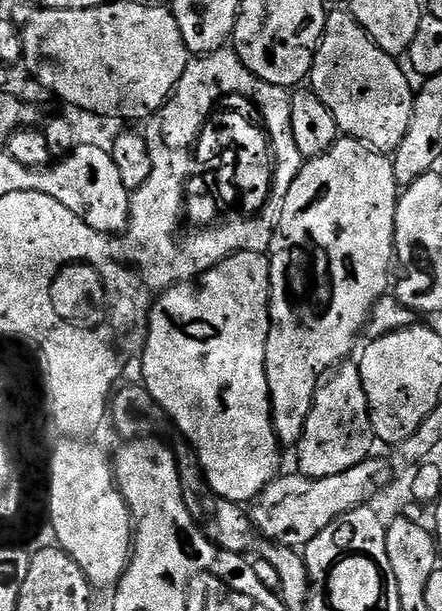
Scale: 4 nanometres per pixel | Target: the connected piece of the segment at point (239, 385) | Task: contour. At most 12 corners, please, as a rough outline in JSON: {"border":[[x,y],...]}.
{"border":[[269,257],[162,291],[143,386],[209,487],[281,467],[265,372]]}

